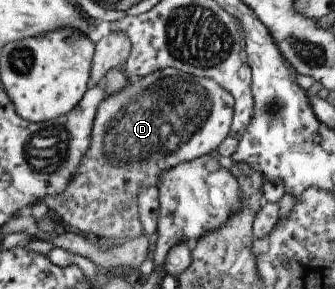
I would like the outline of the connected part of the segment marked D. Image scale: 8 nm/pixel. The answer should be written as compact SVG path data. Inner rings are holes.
M165 68L158 72L148 73L148 76L133 77L120 92L102 99L96 109L94 120L92 121L92 130L90 131L90 140L88 142L92 145L90 152L86 152L80 160L80 164L76 166L76 172L70 177L68 186L64 188L62 194L46 195L43 203L46 205L49 213L60 222L60 225L72 226L84 234L86 237L95 239L104 244L123 242L127 239L133 239L141 235L141 226L138 222L138 212L136 212L136 200L139 196L140 186L154 186L158 184L162 172L170 170L172 166L182 162L188 162L198 156L210 154L221 142L228 136L229 126L231 125L233 115L234 98L220 88L214 80L210 78L194 77L192 75L180 72L179 70Z

